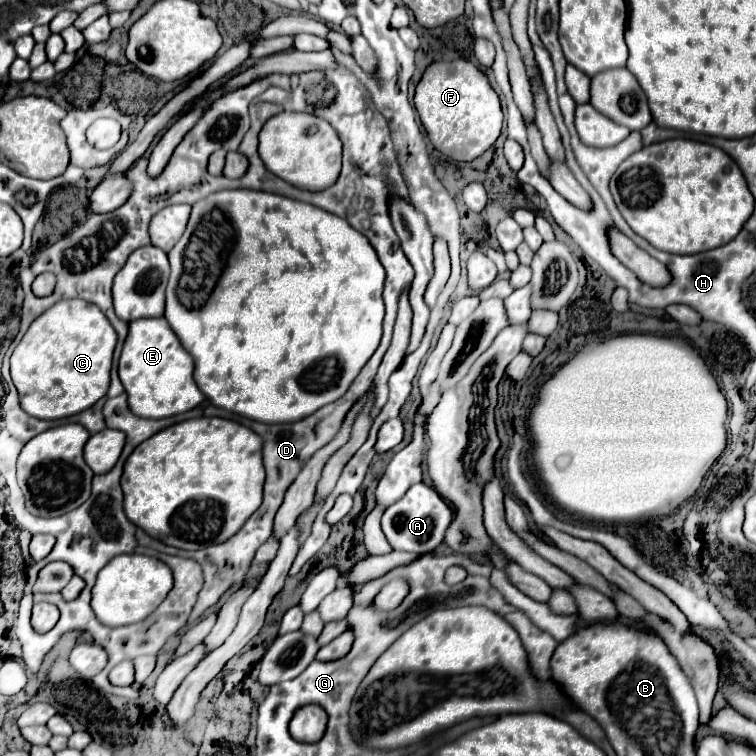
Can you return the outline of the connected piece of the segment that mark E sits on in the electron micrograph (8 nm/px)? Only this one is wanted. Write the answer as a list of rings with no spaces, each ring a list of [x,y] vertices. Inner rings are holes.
[[[142,318],[130,322],[130,332],[122,348],[118,374],[128,394],[130,410],[142,418],[176,416],[200,406],[206,400],[192,376],[192,356],[182,348],[180,340],[164,318]]]

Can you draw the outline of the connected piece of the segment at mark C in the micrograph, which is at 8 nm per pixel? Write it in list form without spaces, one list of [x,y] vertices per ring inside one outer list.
[[[86,300],[56,302],[32,322],[10,360],[22,410],[40,420],[58,420],[94,406],[108,392],[116,340],[98,306]]]

